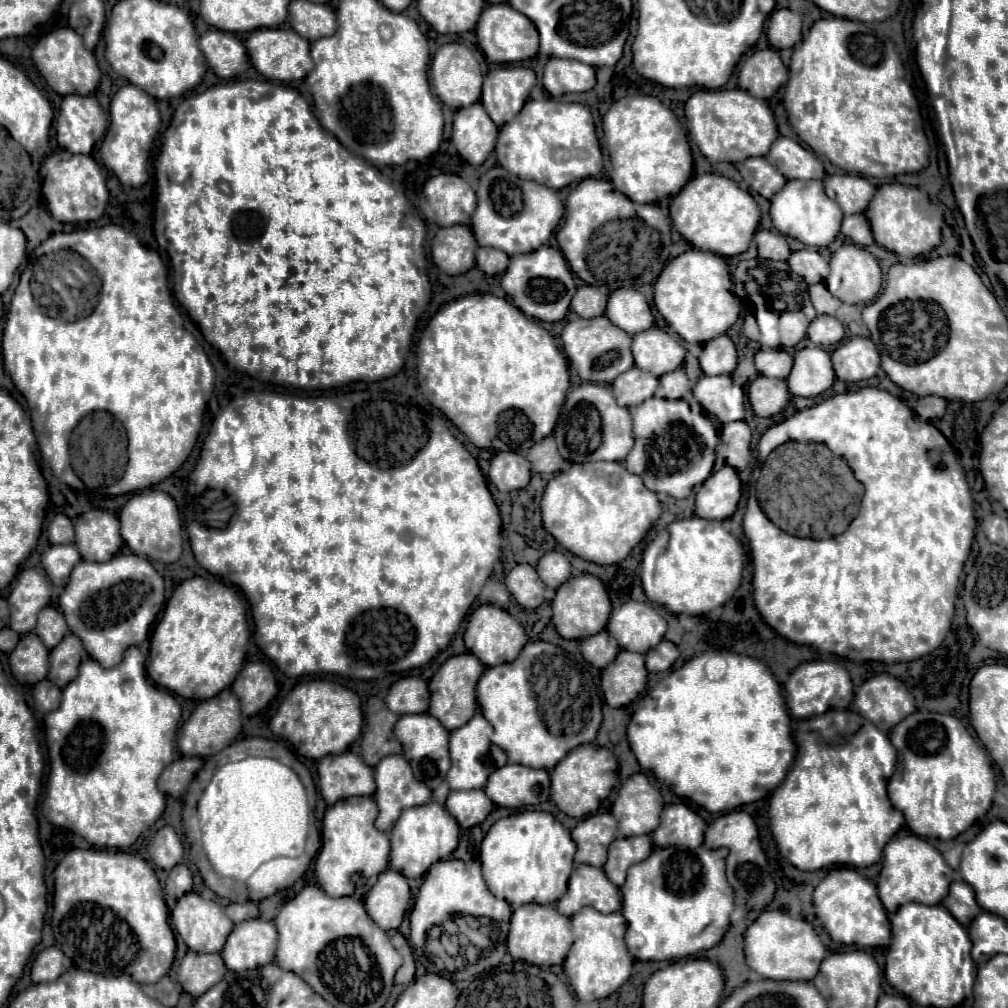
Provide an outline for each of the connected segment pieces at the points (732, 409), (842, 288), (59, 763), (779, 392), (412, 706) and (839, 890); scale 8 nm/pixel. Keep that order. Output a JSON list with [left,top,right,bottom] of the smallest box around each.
[[694,375,744,423],[825,245,882,303],[42,647,181,847],[748,375,790,417],[386,677,430,715],[814,869,890,947]]

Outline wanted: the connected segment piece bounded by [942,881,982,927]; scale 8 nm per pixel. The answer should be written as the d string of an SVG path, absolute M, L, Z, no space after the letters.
M954 881L950 885L948 897L942 901L942 905L958 919L960 925L968 927L976 915L982 913L980 905L976 905L976 897L972 893L970 885L964 885L964 881Z

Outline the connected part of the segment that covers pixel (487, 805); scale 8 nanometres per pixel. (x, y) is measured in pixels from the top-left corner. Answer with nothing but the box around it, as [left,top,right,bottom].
[446,789,494,829]

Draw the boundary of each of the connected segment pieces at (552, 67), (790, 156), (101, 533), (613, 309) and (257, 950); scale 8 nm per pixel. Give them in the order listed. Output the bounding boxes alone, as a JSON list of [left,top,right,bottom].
[[544,59,596,97],[766,137,824,179],[74,509,122,561],[604,289,654,335],[222,919,276,971]]

